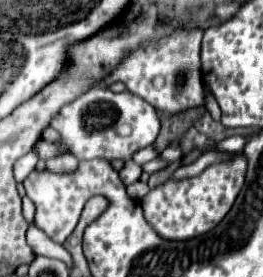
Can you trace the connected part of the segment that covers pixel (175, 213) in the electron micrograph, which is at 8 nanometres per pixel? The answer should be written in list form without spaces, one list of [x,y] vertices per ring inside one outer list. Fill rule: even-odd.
[[[239,153],[233,161],[209,165],[201,175],[185,177],[181,181],[167,181],[151,189],[143,197],[143,215],[159,237],[167,241],[187,241],[205,235],[221,223],[229,213],[245,179],[245,157]]]

